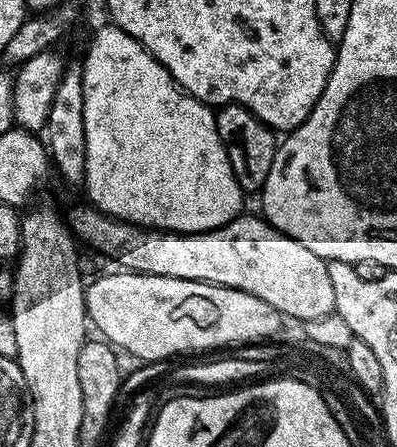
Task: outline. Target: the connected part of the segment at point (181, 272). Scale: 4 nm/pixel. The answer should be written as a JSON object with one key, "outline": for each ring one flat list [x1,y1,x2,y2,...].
{"outline":[[92,205,77,207,67,215,67,223,72,234,82,244,94,247,101,255,117,262,118,268,136,271,138,275,158,275,159,277,175,277,187,281,199,281,219,285,227,289,239,289,243,293,251,293,259,297,259,301,267,301,286,320,327,318,336,312,335,289,331,286,329,263,321,259,307,245,299,245,291,236,277,231,260,214,242,213,227,225,216,227,210,231,159,231,151,227,141,227,138,223,128,223,110,215,104,215]]}

